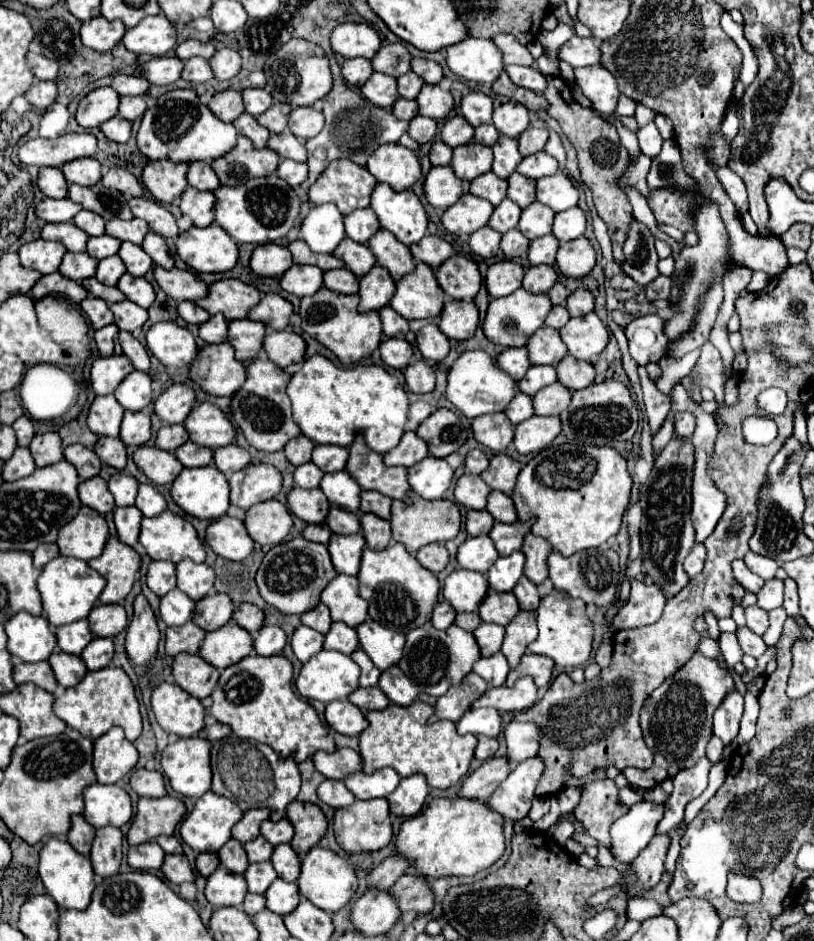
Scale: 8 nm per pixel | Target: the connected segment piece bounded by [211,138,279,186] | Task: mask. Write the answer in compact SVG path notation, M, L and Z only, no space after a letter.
M239 138L237 146L219 160L213 160L213 170L217 172L221 184L237 186L257 176L271 176L279 166L279 156L269 148L253 148L249 138Z

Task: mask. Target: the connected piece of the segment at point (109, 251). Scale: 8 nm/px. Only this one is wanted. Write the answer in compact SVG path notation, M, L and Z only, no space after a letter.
M105 234L105 236L99 236L99 238L89 238L87 254L91 254L95 260L103 260L103 258L117 254L119 246L121 246L121 240Z

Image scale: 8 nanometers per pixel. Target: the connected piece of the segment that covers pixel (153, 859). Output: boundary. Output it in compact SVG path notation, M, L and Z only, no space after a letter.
M147 842L141 846L129 848L127 862L133 870L159 870L161 862L165 860L165 852L157 842Z

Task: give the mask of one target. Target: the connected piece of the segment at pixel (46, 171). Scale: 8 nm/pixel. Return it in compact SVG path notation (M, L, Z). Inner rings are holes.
M41 168L37 186L47 198L67 198L69 184L61 174L61 168Z

